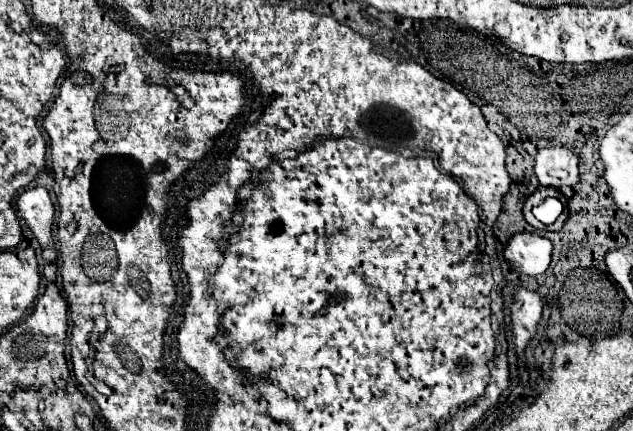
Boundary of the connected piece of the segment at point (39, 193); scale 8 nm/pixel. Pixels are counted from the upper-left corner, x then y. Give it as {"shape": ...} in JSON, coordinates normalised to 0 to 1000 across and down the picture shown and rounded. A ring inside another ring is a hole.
{"shape":[[[51,434],[35,448],[25,466],[28,480],[28,503],[41,513],[41,522],[51,531],[57,545],[63,573],[66,573],[66,596],[88,596],[85,559],[82,559],[82,513],[85,513],[85,471],[70,434]]]}

